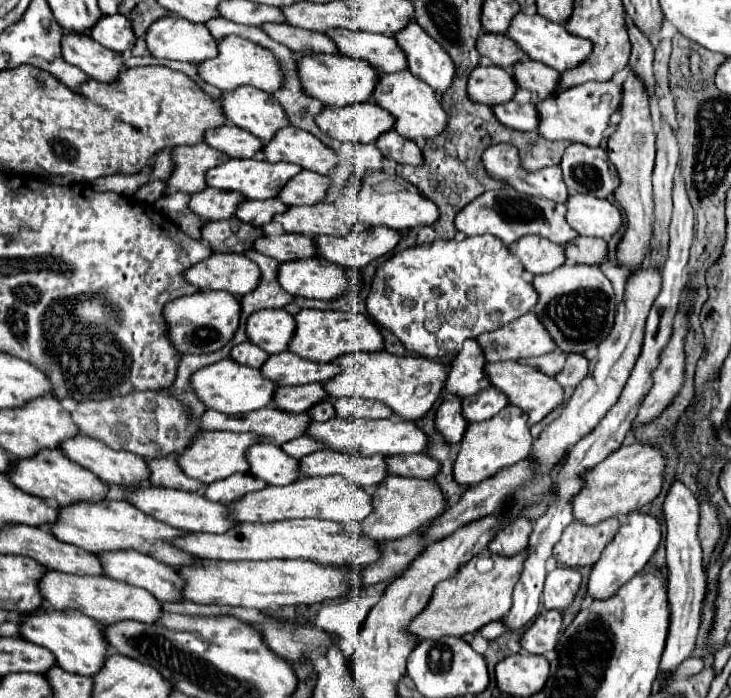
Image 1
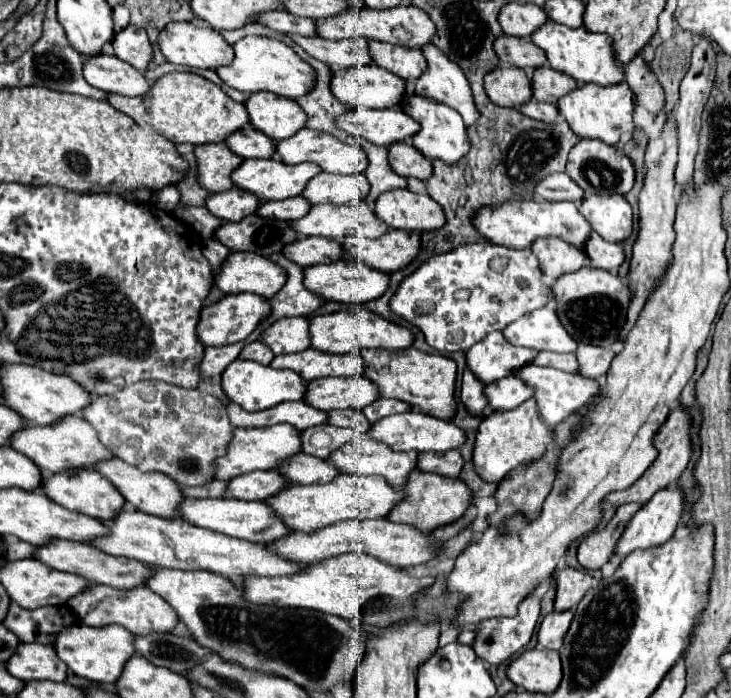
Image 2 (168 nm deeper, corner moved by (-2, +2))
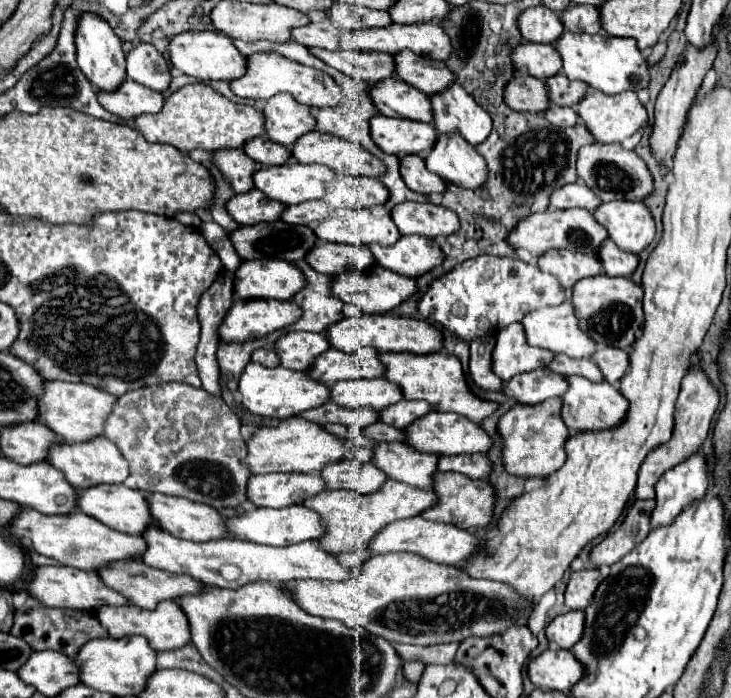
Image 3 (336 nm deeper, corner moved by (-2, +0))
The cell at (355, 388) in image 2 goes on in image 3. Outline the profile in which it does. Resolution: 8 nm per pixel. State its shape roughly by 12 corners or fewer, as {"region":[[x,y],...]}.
{"region":[[388,378],[342,380],[330,400],[384,410],[404,398]]}

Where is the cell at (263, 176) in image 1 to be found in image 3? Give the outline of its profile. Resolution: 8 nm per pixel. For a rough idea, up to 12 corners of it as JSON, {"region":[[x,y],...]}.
{"region":[[298,162],[268,166],[254,184],[286,206],[322,198],[336,174]]}

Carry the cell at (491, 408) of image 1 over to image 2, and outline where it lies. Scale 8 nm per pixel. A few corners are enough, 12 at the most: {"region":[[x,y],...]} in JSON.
{"region":[[516,376],[484,386],[492,410],[512,410],[532,396]]}

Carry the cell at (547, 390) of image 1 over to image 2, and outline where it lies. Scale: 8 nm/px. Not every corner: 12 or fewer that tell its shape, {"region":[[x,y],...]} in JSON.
{"region":[[526,364],[514,376],[534,390],[548,426],[580,410],[596,380]]}

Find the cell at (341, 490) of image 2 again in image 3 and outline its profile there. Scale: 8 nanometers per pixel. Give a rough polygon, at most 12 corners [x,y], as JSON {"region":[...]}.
{"region":[[396,480],[378,492],[324,490],[304,506],[326,522],[320,546],[360,554],[390,522],[438,496]]}

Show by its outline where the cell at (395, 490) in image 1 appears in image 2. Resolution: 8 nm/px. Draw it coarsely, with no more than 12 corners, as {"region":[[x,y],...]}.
{"region":[[418,470],[388,520],[430,532],[472,500],[460,478]]}

